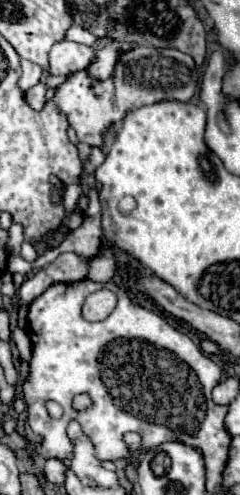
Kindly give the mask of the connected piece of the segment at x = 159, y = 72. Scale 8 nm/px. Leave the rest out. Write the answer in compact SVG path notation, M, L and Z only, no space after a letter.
M132 47L118 55L114 77L110 81L90 81L86 69L70 73L68 79L56 87L54 103L60 113L66 115L70 127L74 127L80 141L100 141L104 145L104 133L114 121L122 121L126 113L154 105L158 101L190 101L198 85L198 67L192 57L178 49L156 49L156 47Z

